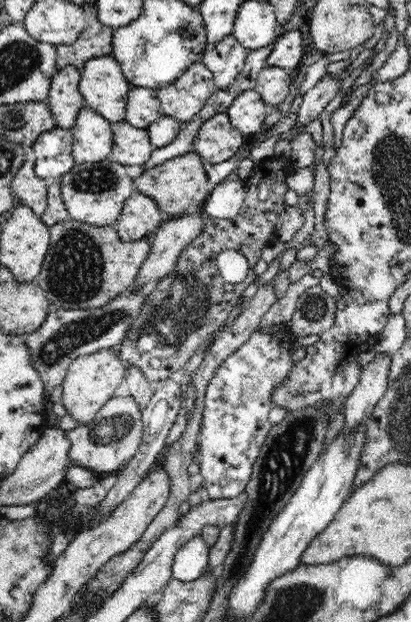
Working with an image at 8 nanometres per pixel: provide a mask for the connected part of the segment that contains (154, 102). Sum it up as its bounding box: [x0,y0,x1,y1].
[125,87,161,129]

